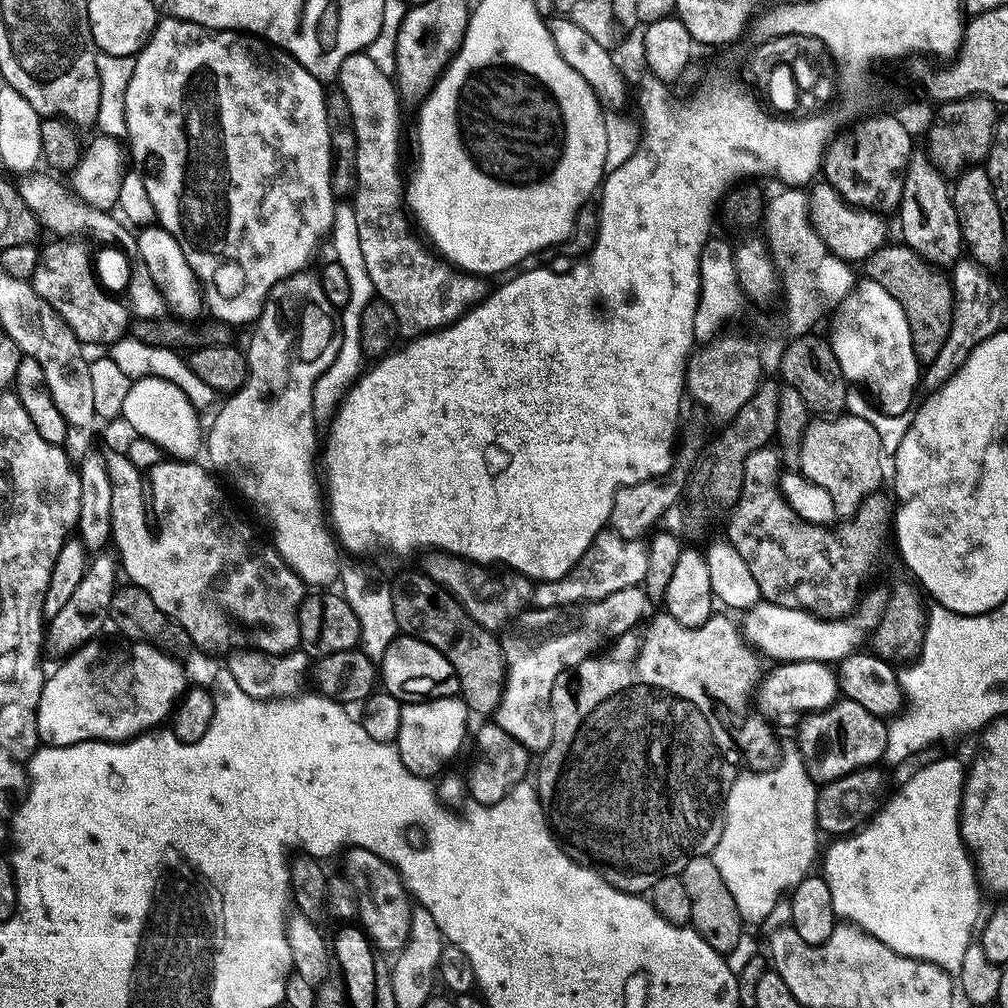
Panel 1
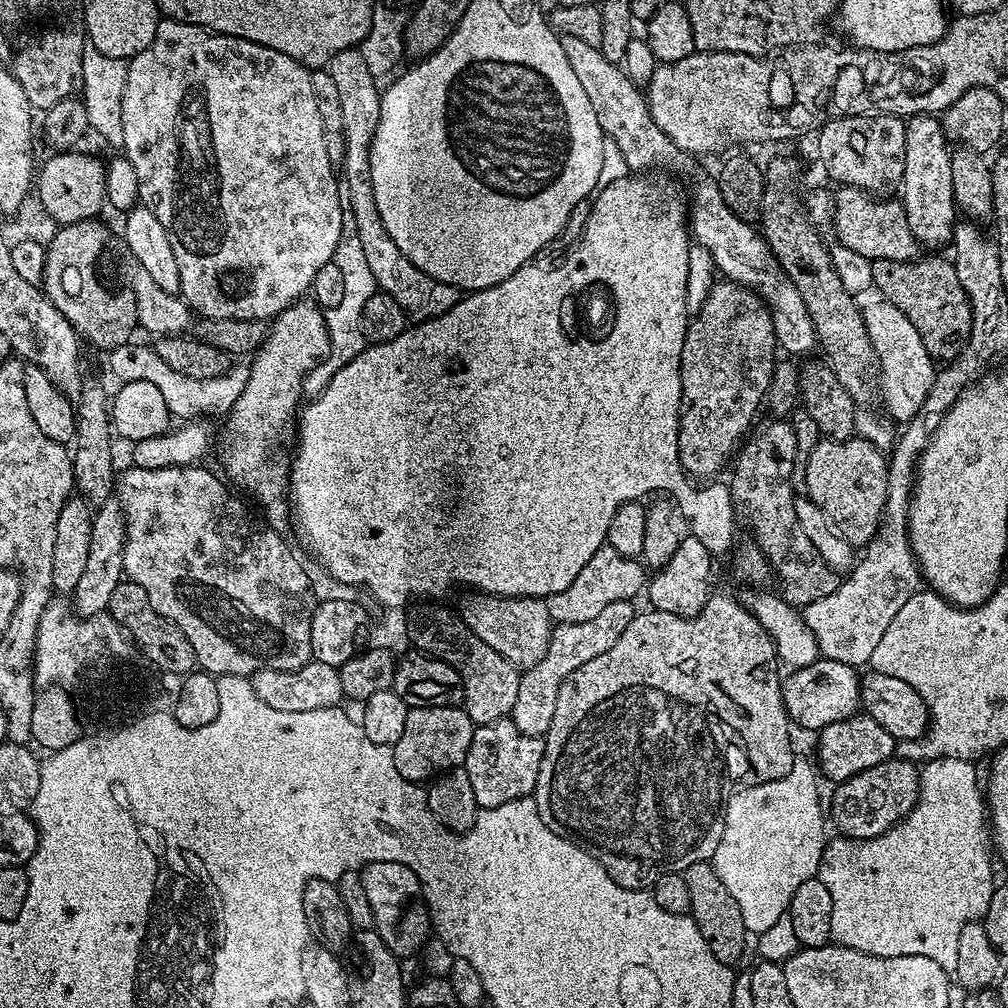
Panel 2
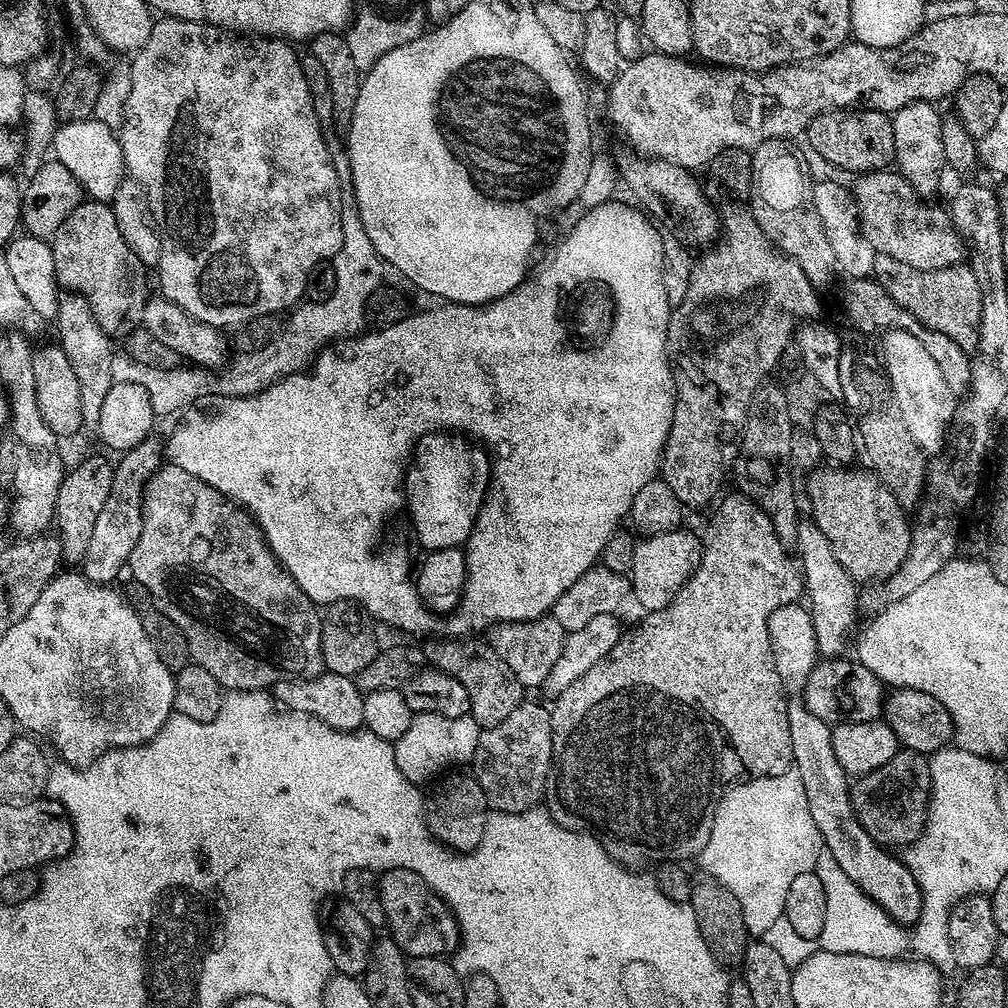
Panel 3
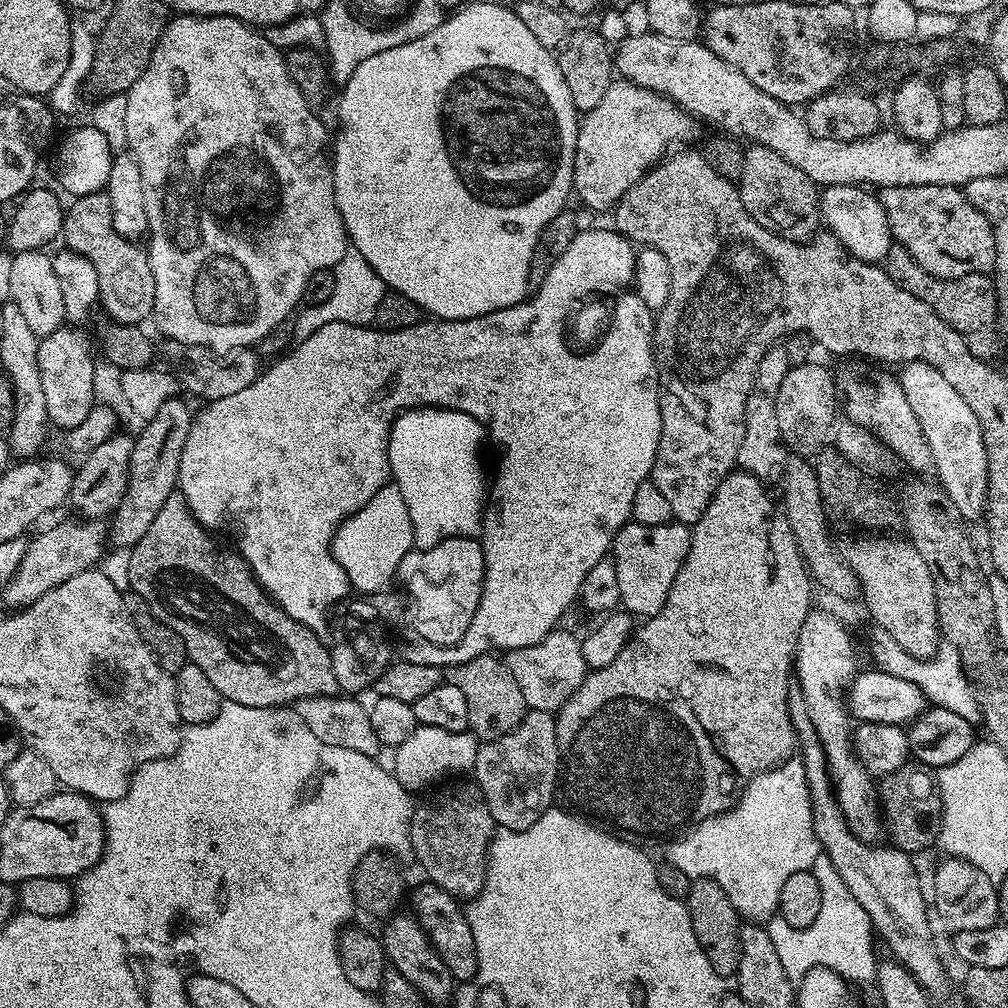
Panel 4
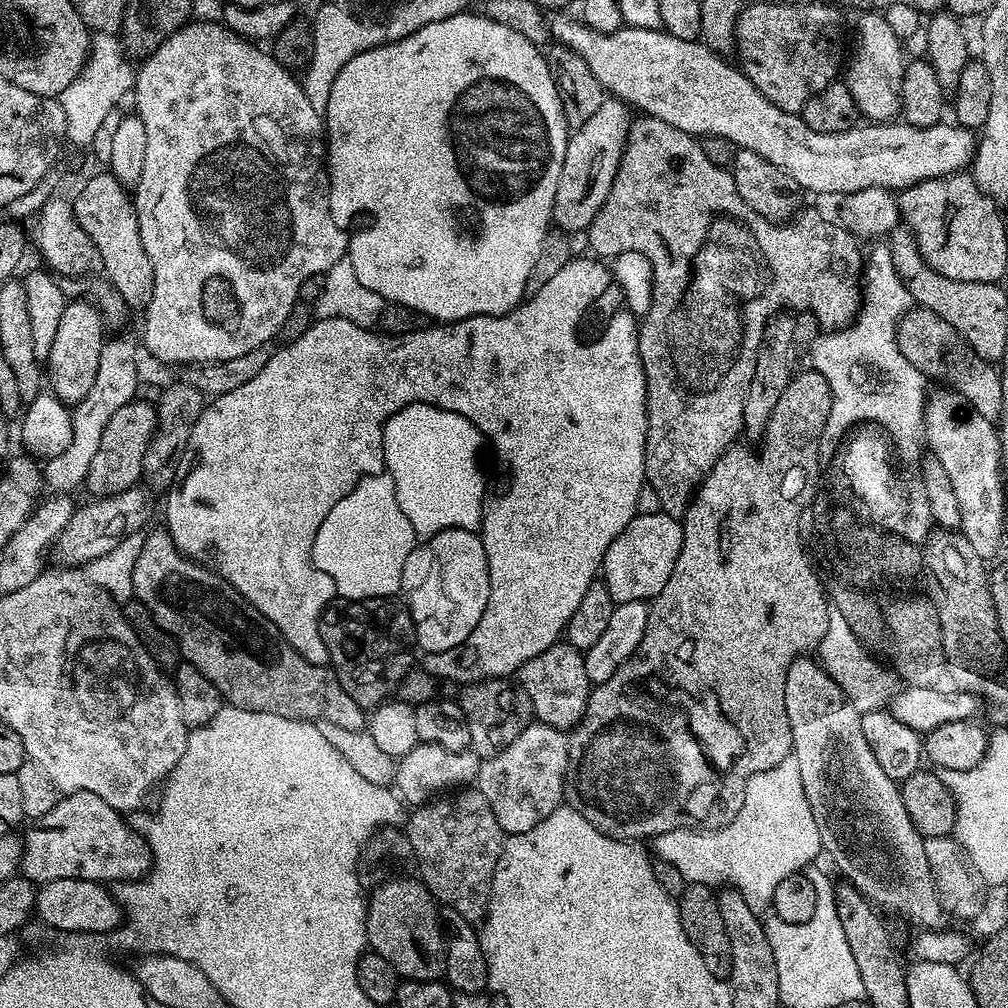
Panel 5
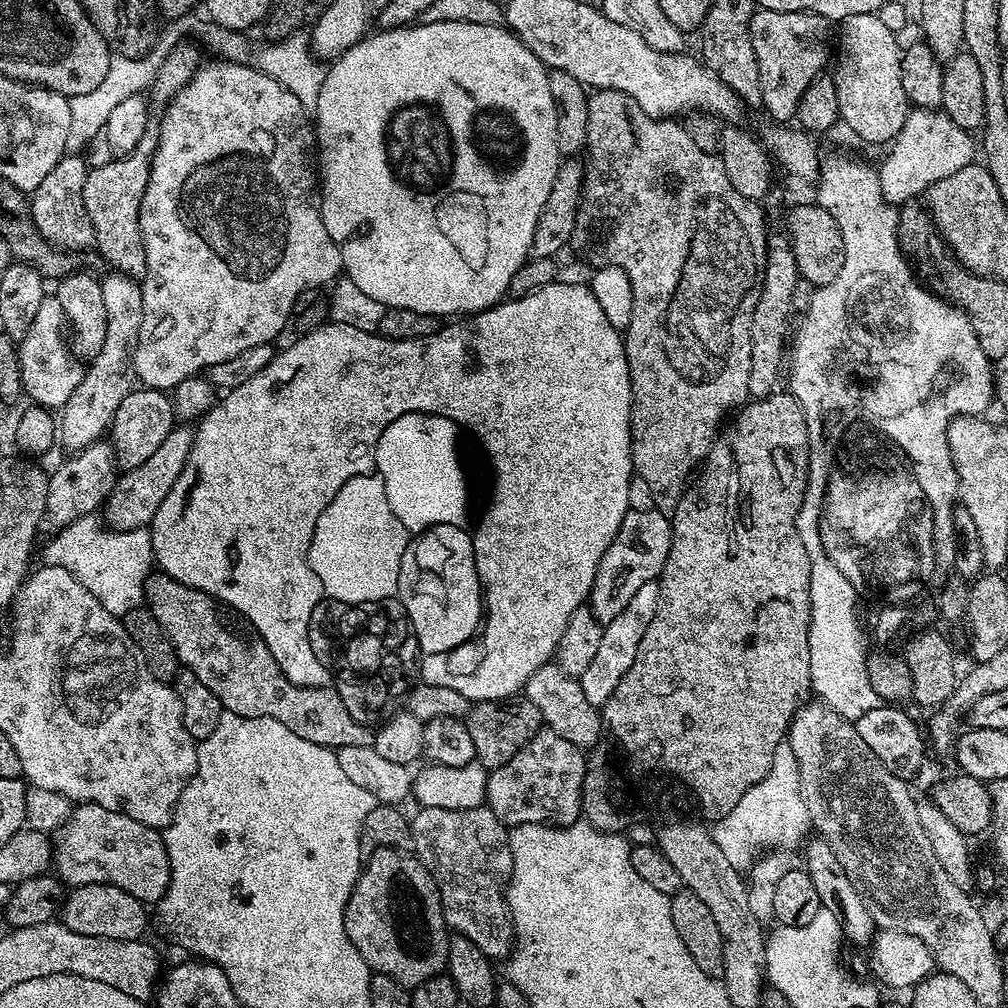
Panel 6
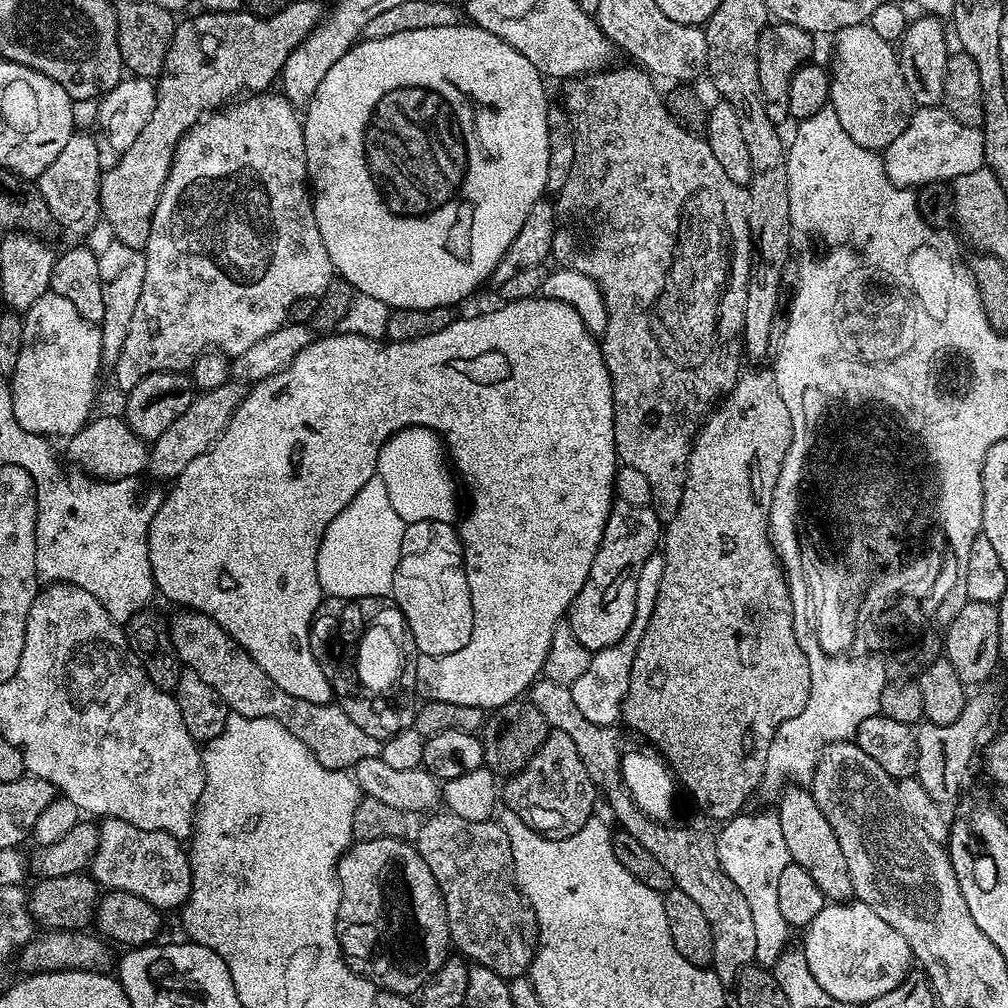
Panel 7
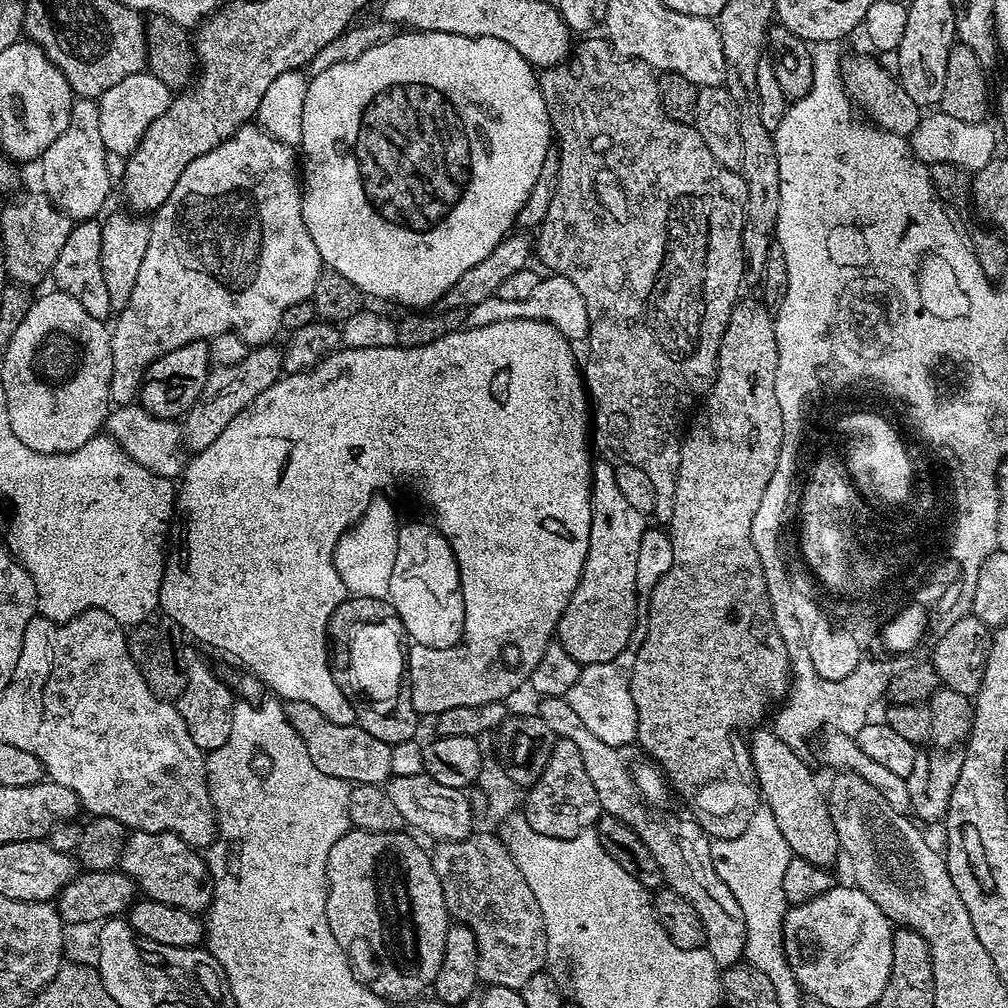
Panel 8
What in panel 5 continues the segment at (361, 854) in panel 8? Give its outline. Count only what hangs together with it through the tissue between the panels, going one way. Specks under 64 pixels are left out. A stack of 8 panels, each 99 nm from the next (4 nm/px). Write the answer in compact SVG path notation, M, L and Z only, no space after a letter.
M393 878L371 889L372 897L366 900L368 948L386 958L404 980L440 980L448 971L442 912L423 879L408 879Z

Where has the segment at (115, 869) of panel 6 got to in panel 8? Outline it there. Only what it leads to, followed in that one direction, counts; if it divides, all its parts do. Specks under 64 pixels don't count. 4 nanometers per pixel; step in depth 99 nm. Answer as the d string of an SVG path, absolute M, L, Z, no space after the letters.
M133 831L128 837L124 853L118 865L119 871L136 883L137 889L147 899L157 900L166 906L178 906L187 912L203 913L212 902L212 879L208 861L197 849L172 832L138 832Z

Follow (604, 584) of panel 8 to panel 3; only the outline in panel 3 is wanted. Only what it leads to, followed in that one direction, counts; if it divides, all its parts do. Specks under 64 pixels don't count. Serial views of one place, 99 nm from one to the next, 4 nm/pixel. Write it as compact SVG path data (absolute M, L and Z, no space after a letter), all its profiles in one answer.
M681 526L675 532L645 536L642 543L635 549L630 565L631 595L644 607L645 613L657 612L670 602L684 588L684 584L695 574L700 564L702 551L701 537L687 532L687 527Z

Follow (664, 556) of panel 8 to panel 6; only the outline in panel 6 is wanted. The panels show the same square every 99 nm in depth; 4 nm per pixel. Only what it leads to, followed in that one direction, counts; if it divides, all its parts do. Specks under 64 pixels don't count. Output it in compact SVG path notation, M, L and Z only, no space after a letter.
M656 580L646 582L646 586L640 587L638 594L634 594L634 598L630 598L630 602L626 602L626 610L622 610L622 614L618 614L618 618L614 618L610 623L604 625L602 643L598 645L598 651L594 653L590 667L578 677L582 686L582 694L586 694L586 702L603 706L614 694L618 682L625 677L627 670L634 663L634 658L637 657L638 644L642 641L647 626L653 621L654 614L658 610L659 597L659 583Z

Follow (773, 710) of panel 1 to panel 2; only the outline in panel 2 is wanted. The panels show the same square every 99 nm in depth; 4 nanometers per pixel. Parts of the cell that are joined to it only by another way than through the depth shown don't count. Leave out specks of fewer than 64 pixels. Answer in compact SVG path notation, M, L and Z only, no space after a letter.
M817 658L805 668L789 671L782 680L784 708L793 725L819 730L830 722L844 720L847 716L857 715L861 707L860 676L857 669L842 662Z

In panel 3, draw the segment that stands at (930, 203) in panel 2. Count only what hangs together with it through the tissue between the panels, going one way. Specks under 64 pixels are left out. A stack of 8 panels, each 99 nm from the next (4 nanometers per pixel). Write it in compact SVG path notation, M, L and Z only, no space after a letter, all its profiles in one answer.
M916 100L902 106L890 116L894 130L895 163L908 185L920 198L935 197L932 195L940 188L940 171L945 171L946 168L942 154L942 112L936 108L939 107L935 103Z

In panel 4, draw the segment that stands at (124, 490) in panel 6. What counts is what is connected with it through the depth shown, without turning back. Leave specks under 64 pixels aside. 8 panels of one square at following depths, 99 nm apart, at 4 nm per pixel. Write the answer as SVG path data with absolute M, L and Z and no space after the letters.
M73 518L40 532L28 540L28 549L10 582L2 589L2 596L12 610L27 608L42 594L54 590L54 586L62 586L74 574L82 574L95 569L101 563L110 540L110 528L103 519Z

